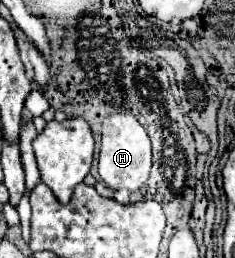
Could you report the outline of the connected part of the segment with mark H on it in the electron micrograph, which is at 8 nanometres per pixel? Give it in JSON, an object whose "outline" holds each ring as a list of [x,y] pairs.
{"outline":[[[112,114],[102,124],[102,148],[98,158],[98,172],[102,182],[112,190],[130,190],[138,192],[144,182],[148,180],[152,166],[152,152],[150,152],[150,138],[140,122],[130,114]]]}

